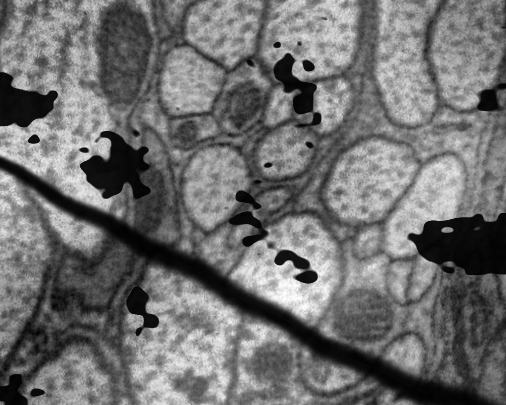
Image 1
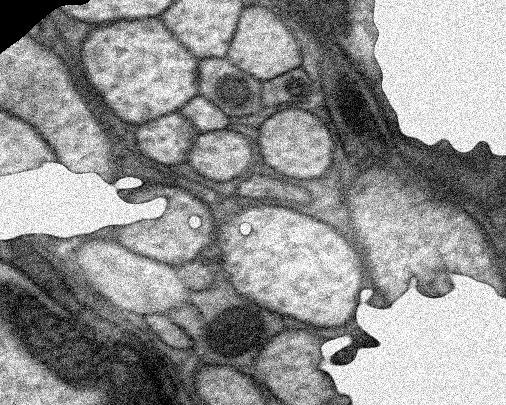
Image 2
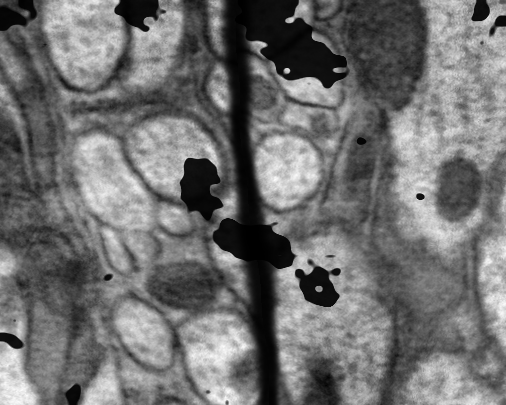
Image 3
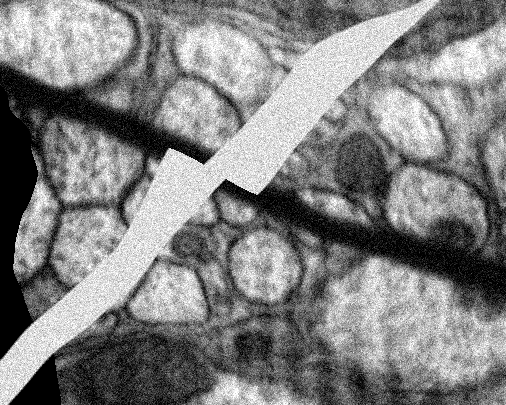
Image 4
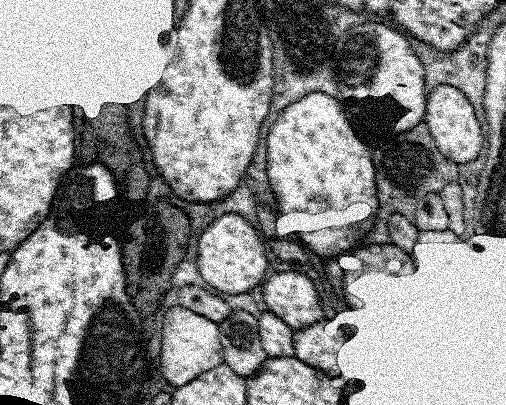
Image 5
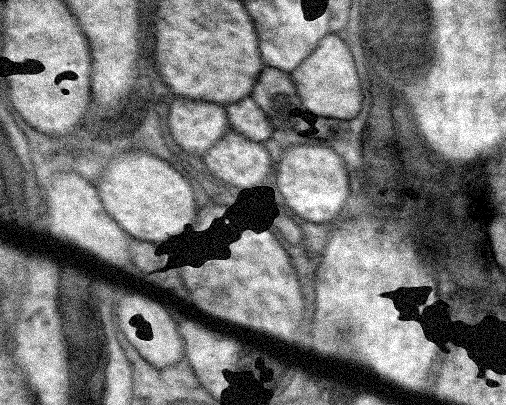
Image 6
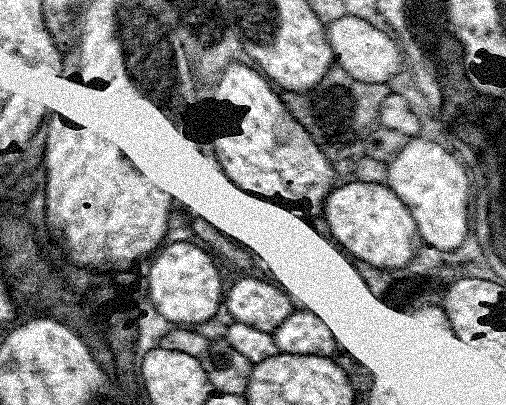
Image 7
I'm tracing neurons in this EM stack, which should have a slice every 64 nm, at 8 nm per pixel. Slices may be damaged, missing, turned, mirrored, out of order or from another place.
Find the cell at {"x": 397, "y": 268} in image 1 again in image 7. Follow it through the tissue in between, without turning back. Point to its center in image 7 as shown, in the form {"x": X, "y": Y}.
{"x": 384, "y": 145}

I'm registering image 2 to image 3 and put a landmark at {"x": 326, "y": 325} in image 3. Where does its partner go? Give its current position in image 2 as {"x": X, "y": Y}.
{"x": 413, "y": 250}

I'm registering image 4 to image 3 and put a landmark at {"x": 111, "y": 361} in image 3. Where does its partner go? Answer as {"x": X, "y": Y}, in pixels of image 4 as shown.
{"x": 432, "y": 77}

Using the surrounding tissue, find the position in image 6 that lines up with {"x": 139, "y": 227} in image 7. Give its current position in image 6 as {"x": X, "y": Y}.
{"x": 351, "y": 245}

